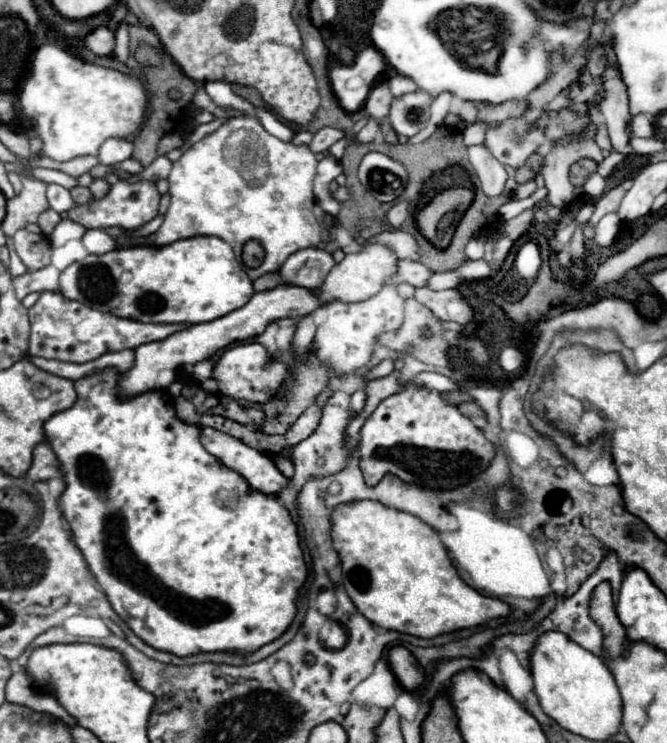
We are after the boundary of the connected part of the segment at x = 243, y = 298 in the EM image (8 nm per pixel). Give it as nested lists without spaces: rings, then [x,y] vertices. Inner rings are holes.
[[[190,237],[166,247],[124,247],[106,255],[88,255],[62,271],[60,293],[122,319],[196,325],[244,307],[254,289],[226,241],[218,237]]]

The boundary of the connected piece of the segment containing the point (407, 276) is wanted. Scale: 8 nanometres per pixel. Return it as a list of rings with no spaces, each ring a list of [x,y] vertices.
[[[398,259],[398,271],[390,277],[392,283],[410,283],[414,287],[426,285],[426,279],[432,275],[422,263],[410,259]]]

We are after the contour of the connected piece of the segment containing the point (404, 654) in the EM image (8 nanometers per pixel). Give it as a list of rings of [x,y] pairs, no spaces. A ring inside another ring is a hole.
[[[402,645],[392,647],[388,651],[388,663],[390,663],[390,669],[396,675],[398,683],[404,689],[414,691],[422,683],[424,671],[422,671],[422,667],[418,665],[418,661],[414,659],[414,655],[406,647],[402,647]]]

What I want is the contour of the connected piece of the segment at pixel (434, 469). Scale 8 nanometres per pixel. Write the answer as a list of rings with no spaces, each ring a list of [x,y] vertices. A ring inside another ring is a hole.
[[[404,389],[396,395],[386,397],[366,419],[362,427],[362,441],[360,441],[360,469],[368,485],[376,485],[386,473],[398,475],[406,483],[420,483],[422,487],[432,489],[454,489],[458,485],[466,485],[476,475],[480,475],[494,457],[492,443],[482,435],[482,431],[464,417],[458,407],[444,403],[438,391],[430,389]]]

